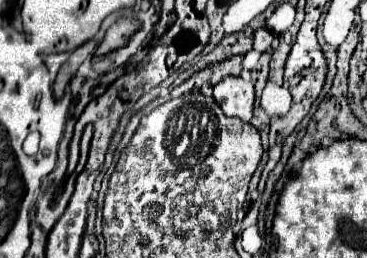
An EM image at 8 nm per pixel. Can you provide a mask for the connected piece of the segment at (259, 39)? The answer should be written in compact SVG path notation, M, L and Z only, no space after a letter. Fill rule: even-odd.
M264 27L264 29L258 29L258 31L254 33L254 49L260 51L260 53L264 53L266 49L270 49L272 39L274 39L274 35L272 35L266 27Z

